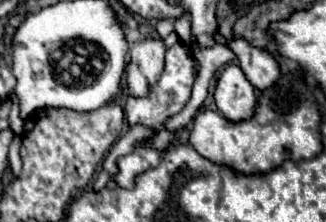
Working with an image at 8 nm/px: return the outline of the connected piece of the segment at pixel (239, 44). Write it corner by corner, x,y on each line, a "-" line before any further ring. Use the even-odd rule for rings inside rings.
216,31
214,41
220,43
220,45
226,45
228,49
234,51
234,55
236,55
236,59
240,63
240,69
244,71
246,79
256,89
264,91
280,77
278,61
276,61
276,57
270,51
264,51
260,47
250,45
244,37
230,37
230,39
226,39
218,31

